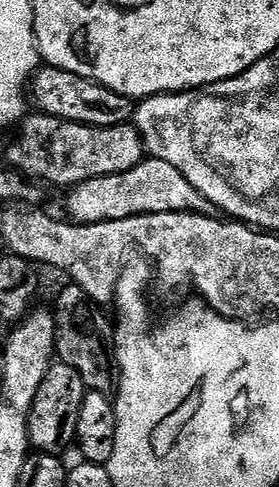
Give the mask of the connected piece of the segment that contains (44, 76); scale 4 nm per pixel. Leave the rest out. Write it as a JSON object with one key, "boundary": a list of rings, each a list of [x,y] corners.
{"boundary":[[[45,65],[33,74],[31,82],[31,101],[33,101],[40,112],[58,117],[59,119],[67,119],[75,123],[83,123],[84,125],[94,125],[95,127],[115,127],[132,122],[135,117],[135,101],[134,98],[124,97],[115,91],[111,91],[107,87],[103,87],[98,81],[88,81],[85,77],[75,75],[71,71],[63,71],[57,69],[53,65]]]}

